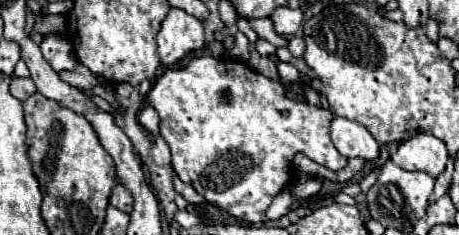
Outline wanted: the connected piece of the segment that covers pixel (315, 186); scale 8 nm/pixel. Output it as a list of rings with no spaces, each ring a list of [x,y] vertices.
[[[307,179],[305,183],[297,183],[297,185],[293,185],[291,195],[299,197],[299,199],[309,199],[309,197],[317,195],[317,193],[321,191],[321,187],[323,187],[321,181],[317,181],[317,179]]]

